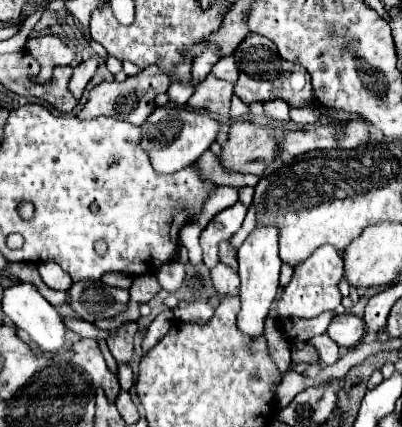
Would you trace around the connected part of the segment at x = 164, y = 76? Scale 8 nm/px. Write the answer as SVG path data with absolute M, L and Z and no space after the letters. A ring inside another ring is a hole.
M150 65L146 67L144 71L136 73L136 75L130 75L126 77L126 81L118 83L118 81L112 81L112 83L100 83L98 87L94 87L90 91L90 97L88 97L88 103L86 107L78 113L80 119L96 119L100 115L106 115L106 117L118 117L118 119L126 119L134 125L142 125L150 115L152 111L156 109L156 95L160 93L166 93L168 87L172 83L172 75L162 71L160 67L156 65Z

